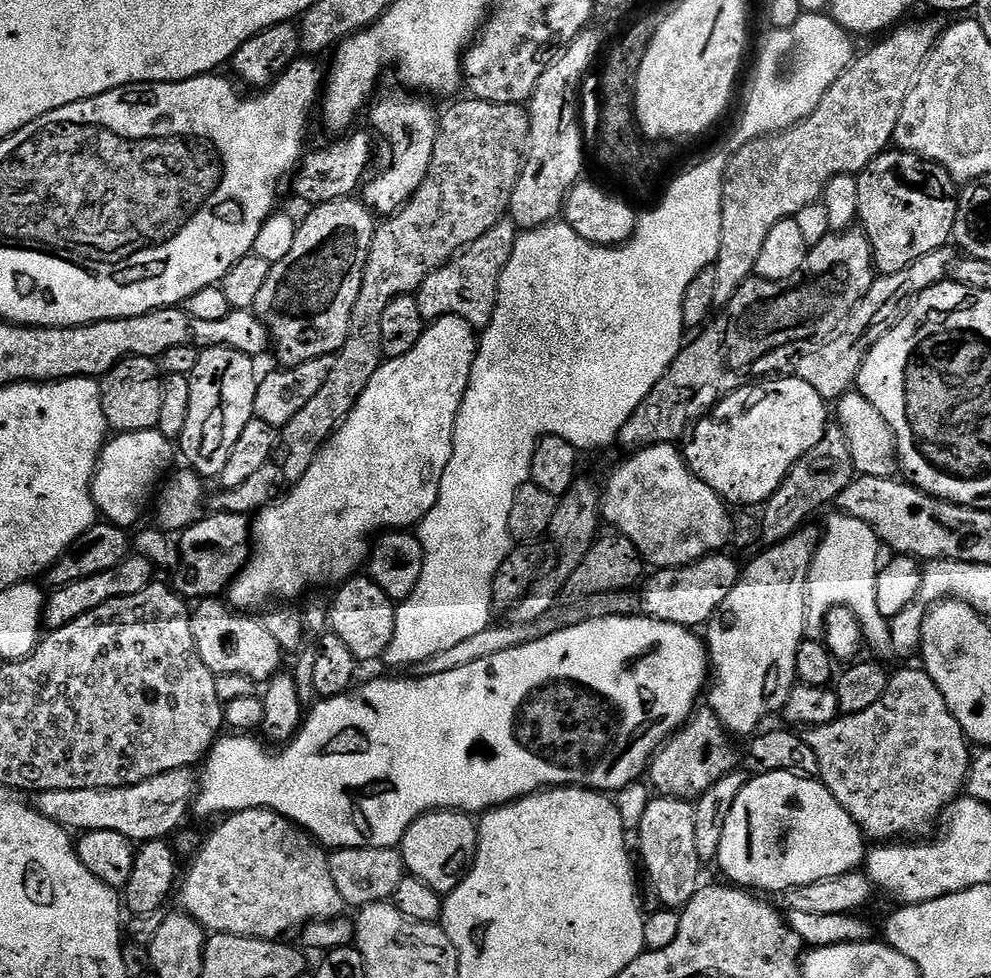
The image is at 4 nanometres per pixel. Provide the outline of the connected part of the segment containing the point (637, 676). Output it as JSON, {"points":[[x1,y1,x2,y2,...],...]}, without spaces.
{"points":[[602,614,596,619,598,620,584,620,581,624,574,624,570,628,562,628,558,632,556,632,556,630,550,630,547,635,539,636,536,640,526,642,522,646,514,646,510,650,502,650,502,654,490,654,490,658,482,658,482,662,470,662,470,666,458,666,458,670,450,670,446,674,420,676,419,678,415,678,416,680,372,680,369,684,362,685,363,683,361,683,355,690,349,691,343,696,329,696,321,699,319,702,311,705,310,711,305,715,303,724,300,725,300,733,298,733,297,736,293,736,292,739,279,750,276,750,280,752,271,752,271,750,267,748,267,746,269,747,267,743,264,743,265,745,259,744,259,742,255,740,257,737,252,734,225,735,223,738,217,740,216,745,213,746,212,751,208,753,206,759,203,761,202,769,204,768,204,776,202,772,202,787,197,791,194,801,195,815,197,812,200,816,217,815,216,817,219,817,221,814,231,814,241,812,242,810,250,810,251,808,270,808,280,816,291,820,292,823,299,824,301,828,311,833,321,845,327,846,332,850,338,848,396,848,404,841,404,835,410,830,413,822,417,820,419,816,425,816,427,812,451,810,469,814,483,814,491,809,502,808,506,804,513,804,515,800,520,800,524,796,530,796,534,792,550,788,589,788,591,792,617,794,631,784,637,783,637,781,649,771,649,765,653,761,656,753,692,719,698,708,696,699,698,699,699,696,701,699,702,693,705,691,706,685,710,680,710,661,708,659,708,649,705,641,701,639,701,637,699,640,699,638,696,637,697,633,691,628,683,628,670,622,658,622,643,614,621,614,619,616]]}

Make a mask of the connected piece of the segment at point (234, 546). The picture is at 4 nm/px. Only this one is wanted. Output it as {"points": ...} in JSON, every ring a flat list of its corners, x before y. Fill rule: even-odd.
{"points":[[213,511,211,515,197,520,178,536,178,559,170,572,170,587,189,602,219,597,248,565,254,547,252,524,245,513]]}

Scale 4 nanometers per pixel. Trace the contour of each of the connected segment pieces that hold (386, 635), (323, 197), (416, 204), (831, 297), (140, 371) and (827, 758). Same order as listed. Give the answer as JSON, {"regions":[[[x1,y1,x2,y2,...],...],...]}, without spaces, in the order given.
{"regions":[[[357,574,351,580,344,581,335,589,336,597,330,603,330,628,346,646,358,662,377,660,383,657,385,650,392,644,396,630,397,605,367,575]],[[355,132,333,139,336,141,325,152,316,152,313,156,307,155,300,162,291,181,298,199,309,200,309,205,312,206,346,200,355,193,352,191,356,187,357,191,365,183,369,175,368,167,372,164,372,140,364,132]],[[475,98,467,99,452,102,457,104,450,105,439,117,440,129,434,142,434,158,430,158,426,182,422,182,420,189,412,195,412,200,401,212,387,217,376,229,362,278,362,290,358,290,358,302,354,302,352,328,346,342,335,355,334,370,330,370,330,378,326,378,322,390,314,394,314,399,296,417,290,418,290,422,280,433,282,451,278,456,278,483,281,489,291,490,306,474,306,470,310,470,320,449,332,439,336,429,352,413,370,378,374,378,374,374,380,369,384,356,380,345,380,319,386,306,390,306,394,298,419,292,427,276,449,264,464,249,478,242,478,238,482,238,486,230,490,230,499,220,509,215,510,198,524,169,531,116,523,104,495,104]],[[849,230,847,232,830,234,826,238,822,238,822,242,811,245,808,254,808,262,805,264,804,270,799,272,794,278,790,278,789,280,761,280,759,278,747,280,747,282,734,294,734,298,730,298,730,302,723,305,721,312,724,313,722,313,720,317,717,315,715,319,713,319,711,323,697,335,701,336,698,337,693,344,688,342,681,347,680,353,676,355,674,362,666,370,664,377,654,386,654,390,650,390,650,394,644,399,642,406,638,406,638,410,634,410,634,414,626,422,626,426,622,426,622,430,618,437,618,444,621,444,624,448,628,448,627,451,629,453,633,453,640,451,642,448,654,446,655,444,676,444,677,442,683,441,685,437,689,435,690,429,695,425,696,421,703,420,704,417,707,416,721,400,727,398,731,392,736,392,739,388,745,387,746,380,744,380,744,375,746,375,747,372,763,358,763,356,768,356,771,352,776,352,779,348,786,347,787,344,796,344,799,340,808,340,815,334,815,332,820,336,824,336,820,338,831,337,833,333,843,325,844,321,848,319,849,314,851,314,858,306,860,299,867,294,870,290,870,286,877,279,878,273,872,263,872,247,868,241,868,237,864,235,863,231]],[[127,356,100,380,102,414,113,433,156,430,162,418,164,376,159,363,150,356]],[[920,666,904,668,901,672,896,673,893,671,888,678,887,690,878,702,875,702,874,706,870,706,868,710,862,710,861,713,852,715,844,714,841,715,840,719,830,722,826,726,809,728,803,733,803,738,810,746,810,750,814,750,814,754,818,754,819,779,830,790,830,794,834,794,834,798,846,810,846,814,850,814,850,818,854,818,854,822,860,827,861,832,867,834,871,839,873,836,876,842,896,842,901,838,927,837,929,835,927,832,931,830,932,823,935,820,937,823,948,808,961,799,968,783,968,769,972,767,974,759,973,753,968,753,970,741,965,736,962,726,958,726,958,718,954,718,954,714,950,714,950,706,946,706,946,698,942,698,942,690,938,690,934,678,930,678,930,674]]]}

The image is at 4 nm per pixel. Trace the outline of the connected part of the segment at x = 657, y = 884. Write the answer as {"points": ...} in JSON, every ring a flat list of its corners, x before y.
{"points":[[660,796,659,798,652,798,649,804,646,806,646,812,642,817,641,826,638,831,638,837,640,837,640,856,644,859,644,868,648,871,648,880,650,883,651,891,655,892,657,898,660,899,661,905,668,910,682,910,689,904,694,898,694,894,700,891,702,887,702,881,700,881,700,868,702,868,702,862,698,858,698,845,694,843,694,818,696,817,696,805,695,803,686,800,676,800,673,796]]}

